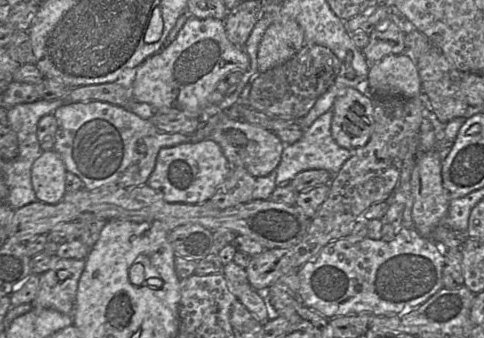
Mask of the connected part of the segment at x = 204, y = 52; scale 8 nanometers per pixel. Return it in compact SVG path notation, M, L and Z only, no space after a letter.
M190 16L168 46L137 67L130 91L136 102L147 103L155 111L182 111L201 121L203 111L209 106L209 96L218 82L232 71L245 72L249 66L250 58L244 47L228 39L224 21Z

